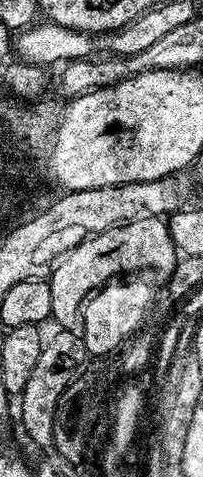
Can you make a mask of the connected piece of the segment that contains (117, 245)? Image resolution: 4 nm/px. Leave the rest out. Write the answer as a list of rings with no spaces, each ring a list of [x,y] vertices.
[[[160,216],[140,218],[89,236],[59,256],[49,273],[48,283],[52,290],[50,315],[53,323],[58,323],[57,327],[62,330],[77,329],[80,324],[80,309],[87,297],[107,282],[121,277],[121,272],[138,274],[141,273],[138,272],[141,268],[151,268],[154,272],[169,274],[179,259],[178,251],[168,234],[166,220]]]

